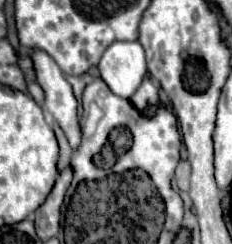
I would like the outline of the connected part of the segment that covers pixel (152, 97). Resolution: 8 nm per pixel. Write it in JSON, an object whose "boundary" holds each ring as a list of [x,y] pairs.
{"boundary":[[[143,79],[141,87],[135,91],[135,95],[129,99],[139,111],[145,111],[151,105],[159,105],[159,89],[151,79]]]}

